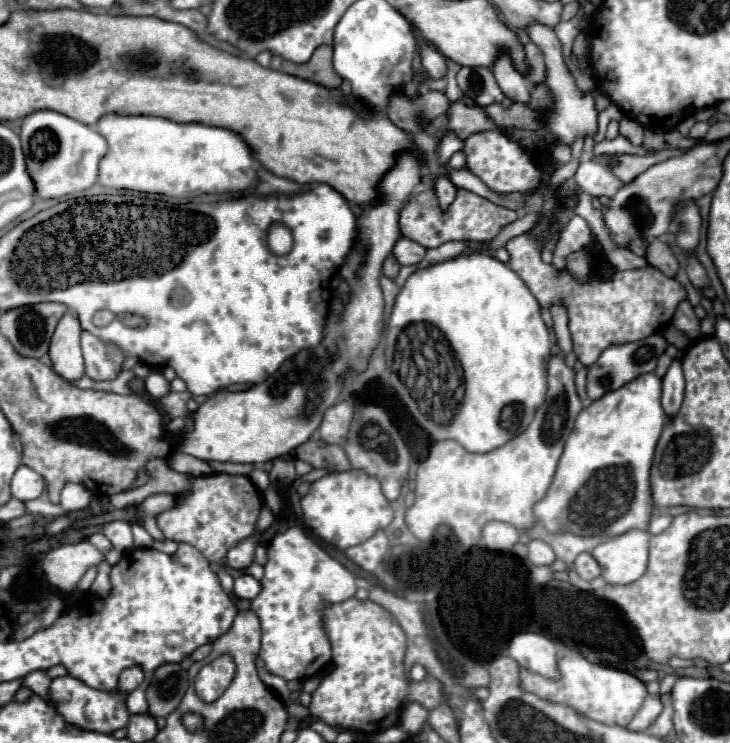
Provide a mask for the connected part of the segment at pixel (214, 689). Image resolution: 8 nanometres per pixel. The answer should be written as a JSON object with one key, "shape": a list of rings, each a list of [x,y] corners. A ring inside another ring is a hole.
{"shape":[[[219,656],[219,660],[213,660],[201,670],[201,674],[197,674],[197,696],[207,702],[217,700],[233,678],[235,662],[231,660],[231,656]]]}

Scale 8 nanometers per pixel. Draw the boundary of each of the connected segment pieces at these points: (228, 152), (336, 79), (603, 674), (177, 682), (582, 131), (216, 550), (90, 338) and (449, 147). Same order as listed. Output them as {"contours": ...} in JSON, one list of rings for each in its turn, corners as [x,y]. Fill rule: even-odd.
{"contours":[[[[107,114],[95,130],[109,144],[99,164],[99,182],[107,188],[193,198],[201,194],[249,194],[259,184],[251,148],[227,128],[199,122],[179,124],[157,116]]],[[[319,46],[311,60],[307,64],[295,64],[295,62],[283,62],[281,70],[285,74],[315,82],[325,88],[339,88],[341,76],[333,70],[333,48],[331,46]]],[[[583,656],[561,658],[559,670],[561,670],[561,678],[555,682],[547,680],[539,674],[521,670],[521,686],[527,692],[535,692],[537,696],[541,696],[545,700],[567,704],[591,720],[597,720],[601,724],[617,724],[617,726],[627,726],[631,722],[631,718],[635,716],[635,712],[641,708],[643,698],[647,696],[645,684],[641,680],[637,680],[633,674],[593,664],[593,662],[585,660]]],[[[163,664],[155,670],[153,682],[147,688],[149,714],[167,718],[181,702],[187,690],[187,672],[179,664]]],[[[535,24],[529,30],[529,38],[531,42],[535,42],[539,46],[539,50],[543,52],[545,58],[545,66],[547,66],[547,88],[553,94],[553,110],[549,110],[545,114],[545,128],[549,128],[549,132],[555,136],[555,144],[565,144],[565,146],[573,146],[577,138],[595,138],[597,136],[597,106],[595,106],[595,92],[581,92],[573,74],[569,72],[563,52],[561,52],[561,44],[555,36],[553,28]]],[[[211,474],[191,478],[189,490],[175,496],[175,506],[157,516],[165,538],[195,546],[209,562],[221,562],[225,554],[245,538],[259,534],[257,518],[261,512],[261,494],[247,476]]],[[[83,332],[81,348],[85,358],[85,374],[93,380],[113,380],[121,368],[123,354],[111,346],[101,342],[97,336]]],[[[447,132],[447,134],[443,136],[443,144],[439,146],[439,156],[437,156],[437,160],[439,160],[441,164],[447,164],[449,158],[451,158],[455,152],[459,152],[461,148],[463,148],[463,142],[461,142],[453,132]]]]}

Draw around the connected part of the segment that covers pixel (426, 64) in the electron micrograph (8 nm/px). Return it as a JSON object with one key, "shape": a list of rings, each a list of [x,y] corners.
{"shape":[[[421,42],[419,44],[421,48],[421,64],[423,64],[423,70],[429,78],[443,78],[445,72],[447,72],[447,60],[443,54],[439,54],[435,48],[431,48],[429,44]]]}

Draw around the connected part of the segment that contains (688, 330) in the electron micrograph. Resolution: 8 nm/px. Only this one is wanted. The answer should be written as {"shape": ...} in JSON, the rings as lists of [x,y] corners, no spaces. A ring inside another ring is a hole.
{"shape":[[[687,300],[679,302],[677,310],[675,310],[675,316],[673,316],[673,326],[683,330],[689,338],[699,338],[701,332],[699,332],[699,320],[697,316],[693,314],[693,308]]]}

